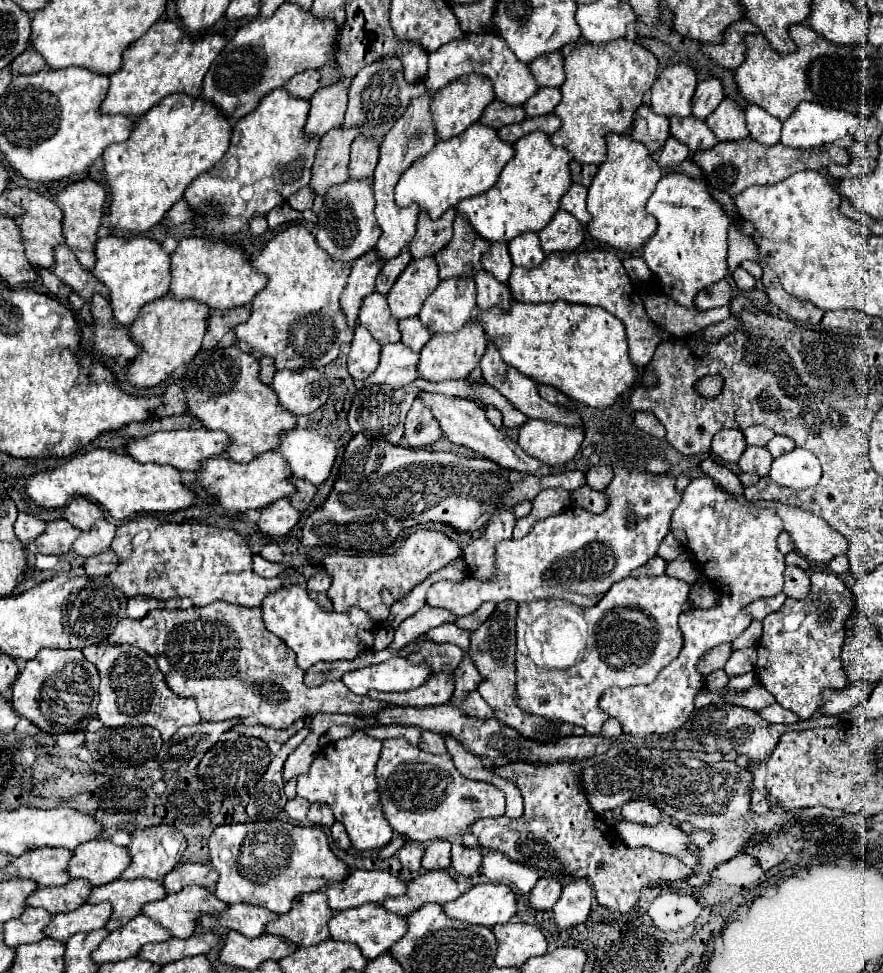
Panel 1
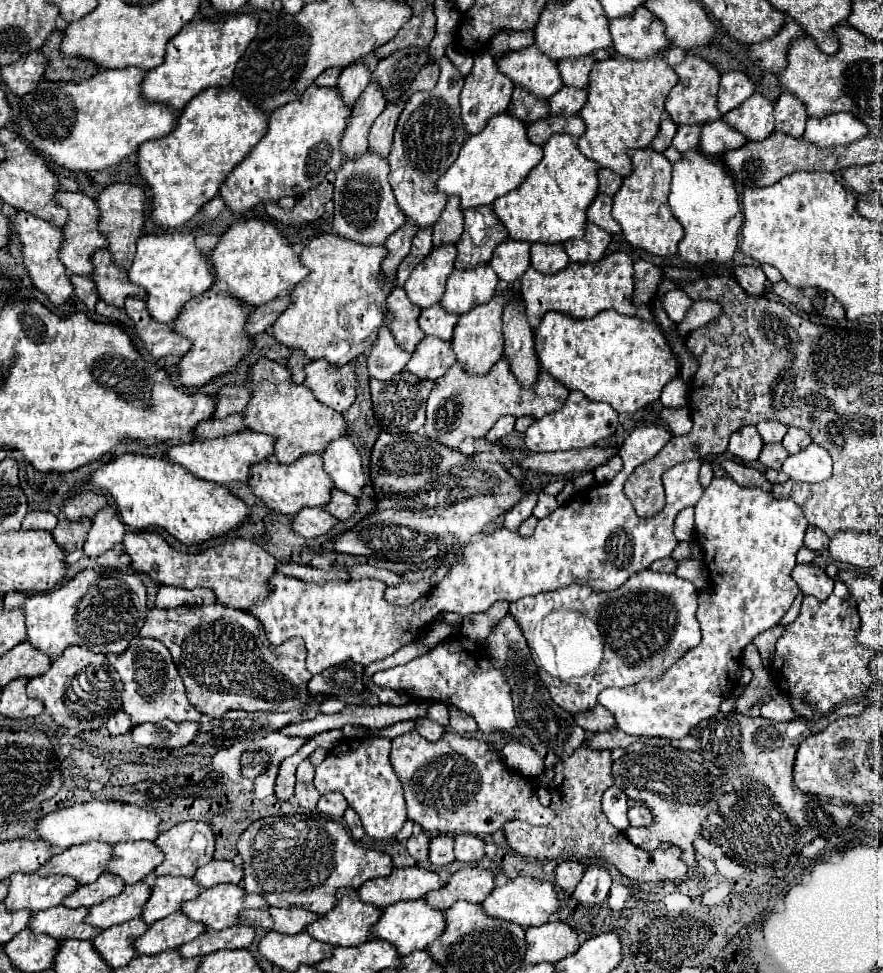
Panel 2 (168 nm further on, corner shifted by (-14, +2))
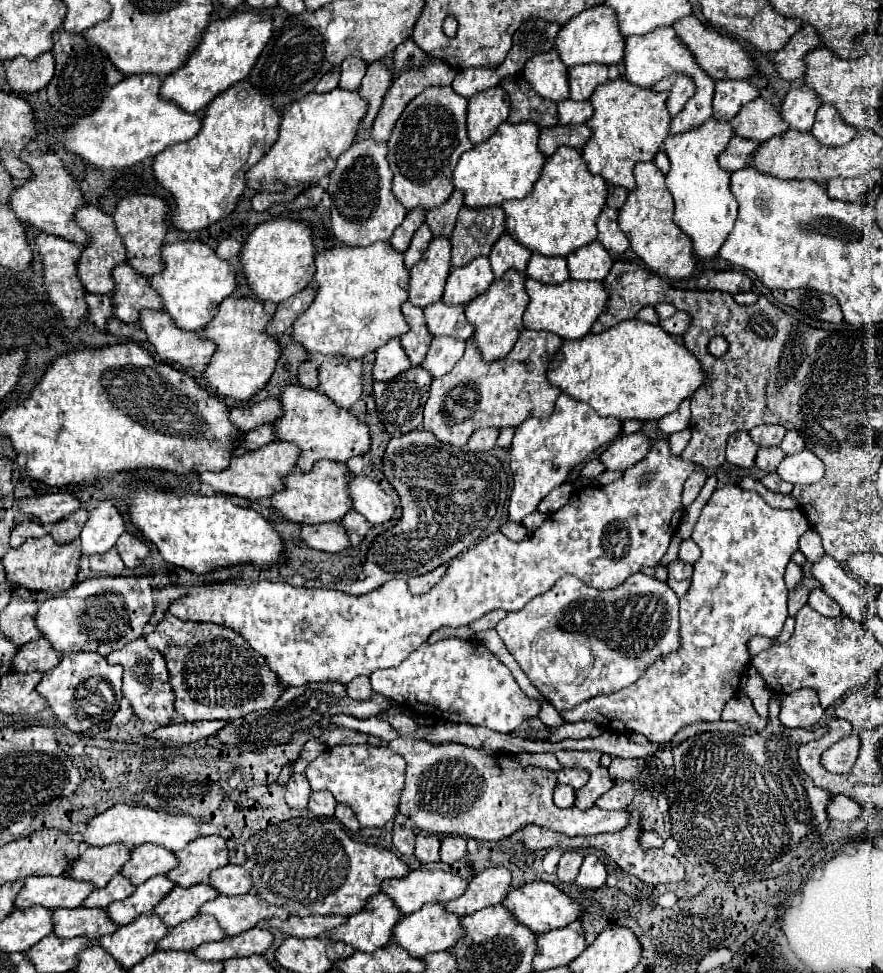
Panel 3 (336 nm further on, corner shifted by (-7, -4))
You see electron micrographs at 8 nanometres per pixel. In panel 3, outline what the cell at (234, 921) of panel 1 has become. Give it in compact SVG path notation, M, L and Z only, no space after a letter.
M291 916L285 922L277 922L277 930L289 934L289 936L299 936L299 938L317 938L323 936L325 932L333 930L335 926L341 926L347 920L347 916Z

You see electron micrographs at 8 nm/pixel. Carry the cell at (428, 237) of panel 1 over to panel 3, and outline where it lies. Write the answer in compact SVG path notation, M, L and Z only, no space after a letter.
M455 190L443 206L427 212L427 224L431 226L435 236L447 236L447 238L451 236L461 206L463 206L463 194Z

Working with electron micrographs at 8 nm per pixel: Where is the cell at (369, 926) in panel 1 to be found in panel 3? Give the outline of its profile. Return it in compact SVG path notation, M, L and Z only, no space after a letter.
M427 904L421 910L407 914L393 930L393 938L399 946L403 946L411 956L425 956L431 952L441 952L441 950L451 950L459 938L463 938L465 930L461 926L461 918L457 914L451 914L443 904Z

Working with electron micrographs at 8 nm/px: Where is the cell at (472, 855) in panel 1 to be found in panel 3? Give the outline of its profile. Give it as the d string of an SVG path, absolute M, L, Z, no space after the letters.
M445 836L441 838L441 862L445 864L453 864L459 858L463 858L467 854L467 846L465 846L465 838L461 836Z

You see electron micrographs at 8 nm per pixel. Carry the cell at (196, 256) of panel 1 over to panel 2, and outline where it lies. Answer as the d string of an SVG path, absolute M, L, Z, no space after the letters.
M264 220L234 222L210 252L210 264L214 268L216 282L224 282L232 296L250 306L260 306L278 296L288 296L292 288L308 274L276 226Z

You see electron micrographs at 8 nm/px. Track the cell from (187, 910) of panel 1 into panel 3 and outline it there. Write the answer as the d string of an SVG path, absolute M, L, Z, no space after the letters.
M257 894L243 896L217 896L213 902L203 904L201 914L211 914L217 918L221 928L229 936L239 936L255 928L261 920L269 918L289 918L291 914L279 906L263 902Z

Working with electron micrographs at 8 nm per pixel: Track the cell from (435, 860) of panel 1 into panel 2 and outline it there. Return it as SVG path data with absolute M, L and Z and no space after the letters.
M440 834L430 838L430 862L438 868L450 866L456 860L454 856L454 838L448 834Z

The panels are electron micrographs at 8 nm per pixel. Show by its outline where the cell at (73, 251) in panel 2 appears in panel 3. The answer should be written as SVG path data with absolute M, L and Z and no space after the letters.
M83 206L75 212L75 220L77 224L89 234L91 242L85 246L81 262L77 266L77 274L83 282L83 286L87 288L87 292L91 294L111 294L111 290L115 290L115 282L111 278L111 270L123 262L127 262L125 256L125 246L123 246L123 238L119 238L119 232L115 230L115 222L109 214L101 212L95 206Z

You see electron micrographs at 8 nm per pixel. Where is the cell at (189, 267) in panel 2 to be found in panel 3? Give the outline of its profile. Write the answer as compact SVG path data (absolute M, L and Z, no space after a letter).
M175 242L163 246L165 270L151 276L151 286L159 292L165 304L165 312L171 314L173 322L183 330L201 330L205 328L219 304L231 296L237 288L235 270L229 262L221 260L213 248L203 242Z

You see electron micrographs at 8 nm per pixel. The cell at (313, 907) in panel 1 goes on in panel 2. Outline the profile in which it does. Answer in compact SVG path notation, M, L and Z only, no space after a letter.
M354 888L338 890L338 906L314 920L308 934L332 946L358 946L370 938L370 926L378 920L380 910L360 902Z

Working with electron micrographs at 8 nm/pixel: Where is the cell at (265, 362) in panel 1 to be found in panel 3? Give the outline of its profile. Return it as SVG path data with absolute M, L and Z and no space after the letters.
M307 360L299 366L299 384L303 388L317 388L319 386L319 362L317 360Z

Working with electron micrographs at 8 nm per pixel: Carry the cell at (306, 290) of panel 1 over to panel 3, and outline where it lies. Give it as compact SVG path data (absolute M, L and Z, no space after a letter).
M375 242L363 248L331 248L325 254L315 256L315 282L317 282L317 296L309 310L305 310L299 320L293 324L293 338L309 354L323 354L323 356L347 356L347 358L363 358L369 352L375 352L387 340L401 336L409 330L401 306L407 302L409 290L409 270L403 264L403 254L393 250L389 242Z

